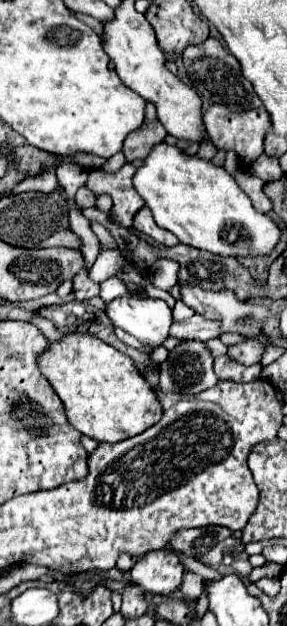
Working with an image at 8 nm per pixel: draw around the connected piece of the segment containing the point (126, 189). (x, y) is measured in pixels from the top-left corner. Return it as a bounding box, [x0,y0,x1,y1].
[87,163,145,227]

